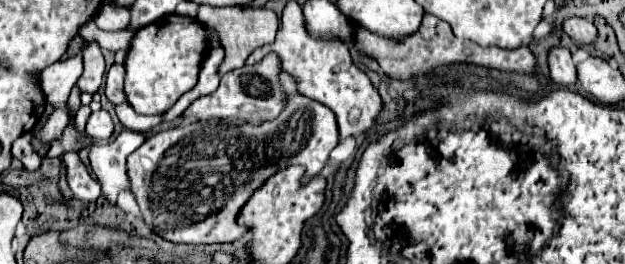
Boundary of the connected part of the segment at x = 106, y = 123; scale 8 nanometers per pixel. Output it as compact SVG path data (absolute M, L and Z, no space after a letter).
M100 109L98 113L92 113L90 119L88 119L88 123L86 123L86 133L90 137L98 139L98 141L110 139L112 133L114 133L114 125L112 125L110 115L104 109Z

